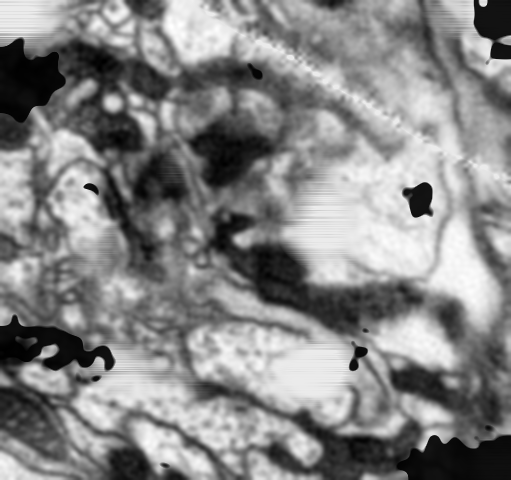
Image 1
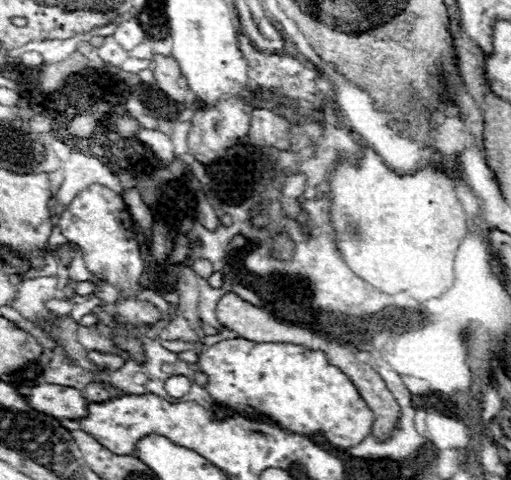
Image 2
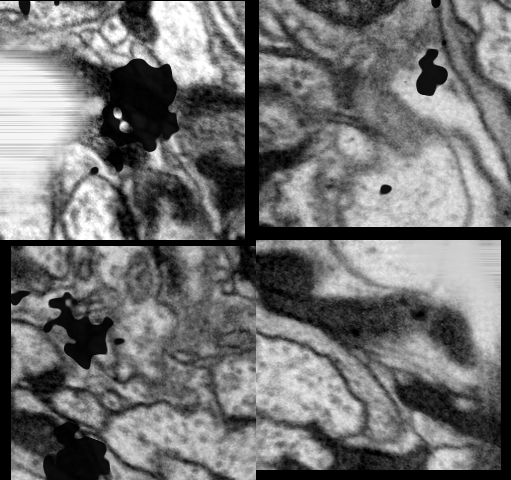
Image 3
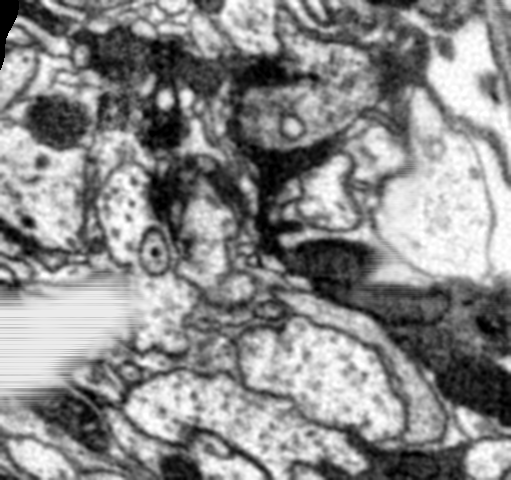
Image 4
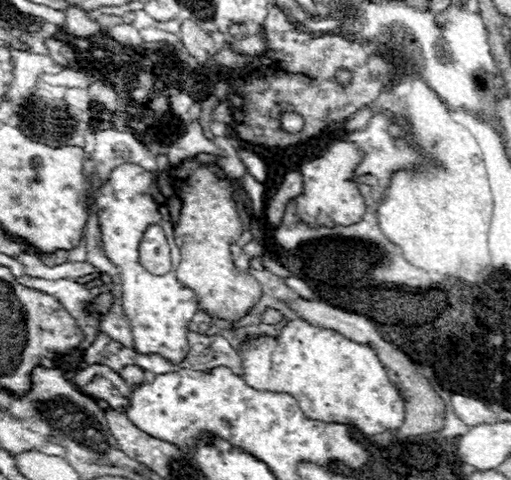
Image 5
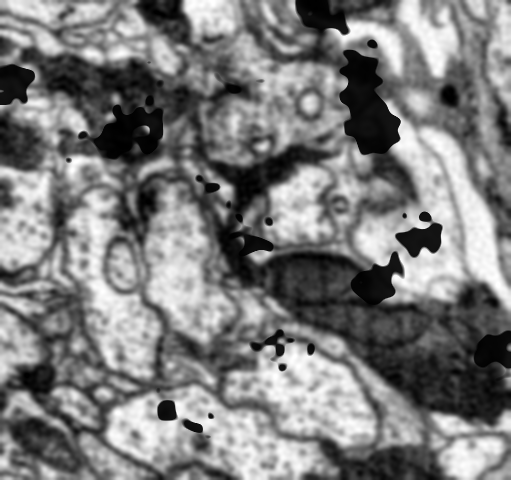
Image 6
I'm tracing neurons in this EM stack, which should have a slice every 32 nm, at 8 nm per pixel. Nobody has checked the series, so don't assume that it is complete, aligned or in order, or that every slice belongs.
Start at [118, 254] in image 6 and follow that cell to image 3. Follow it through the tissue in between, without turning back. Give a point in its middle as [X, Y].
[138, 276]

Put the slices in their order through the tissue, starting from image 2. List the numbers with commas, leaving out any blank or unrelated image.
2, 1, 3, 4, 5, 6

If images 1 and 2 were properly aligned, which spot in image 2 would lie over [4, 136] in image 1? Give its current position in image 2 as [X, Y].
[19, 160]

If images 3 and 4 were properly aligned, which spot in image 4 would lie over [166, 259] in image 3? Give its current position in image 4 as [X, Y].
[182, 236]

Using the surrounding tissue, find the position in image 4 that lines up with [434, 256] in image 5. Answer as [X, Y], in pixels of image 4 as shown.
[437, 260]

